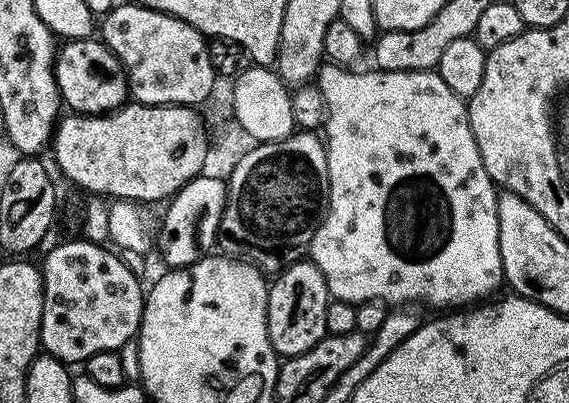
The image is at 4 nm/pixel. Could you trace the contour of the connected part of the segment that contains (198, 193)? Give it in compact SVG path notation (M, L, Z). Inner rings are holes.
M202 175L190 179L179 192L168 198L161 217L161 230L155 233L155 249L161 252L169 269L182 269L184 265L194 265L203 251L209 251L218 240L217 227L221 222L225 206L226 182L217 177Z

